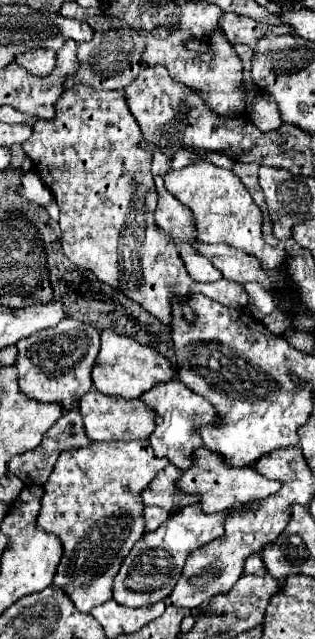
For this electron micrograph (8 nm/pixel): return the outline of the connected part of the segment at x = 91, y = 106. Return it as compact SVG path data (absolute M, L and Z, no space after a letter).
M83 85L83 89L65 91L55 109L57 113L53 119L39 119L33 125L33 135L21 145L21 149L33 161L35 171L51 189L53 199L61 209L59 227L65 255L77 267L89 269L99 279L99 283L105 283L137 301L165 325L169 325L169 293L203 293L205 297L227 307L243 309L247 305L247 291L243 285L227 279L219 279L215 283L193 281L179 257L177 245L155 225L153 213L157 209L157 191L153 187L151 175L153 155L139 147L143 139L141 129L127 109L123 91L101 91Z

